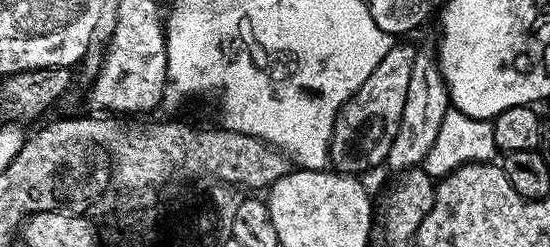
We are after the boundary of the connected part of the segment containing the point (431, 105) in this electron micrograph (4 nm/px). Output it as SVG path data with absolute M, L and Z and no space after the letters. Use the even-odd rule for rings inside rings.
M419 50L414 56L412 81L408 81L408 97L404 101L404 113L400 117L400 129L396 129L396 141L392 141L392 149L388 149L385 166L391 167L394 173L421 168L428 157L428 149L432 149L432 145L436 145L436 135L440 133L440 125L444 122L444 113L451 110L451 107L450 94L438 64L437 54L433 50Z

